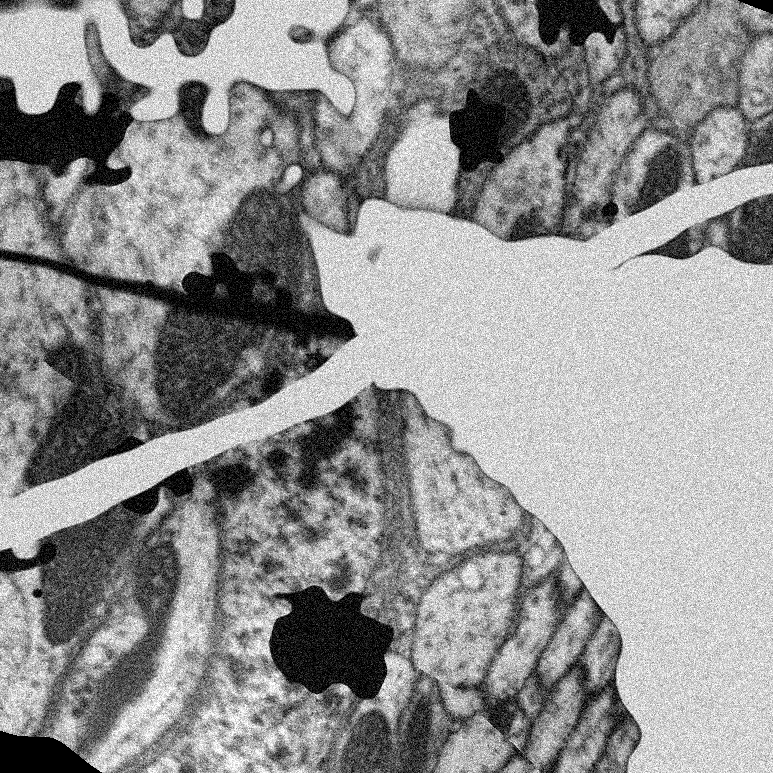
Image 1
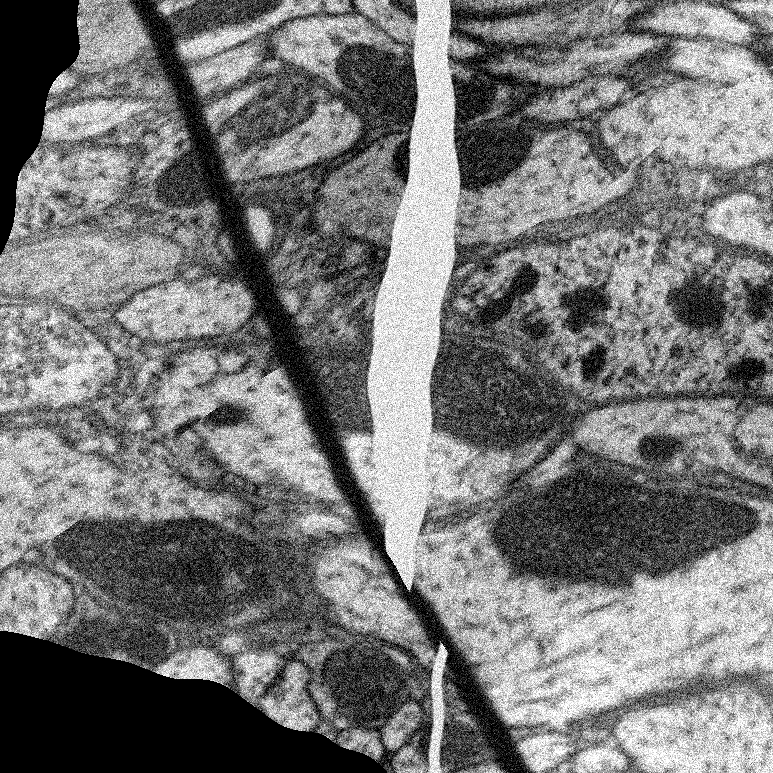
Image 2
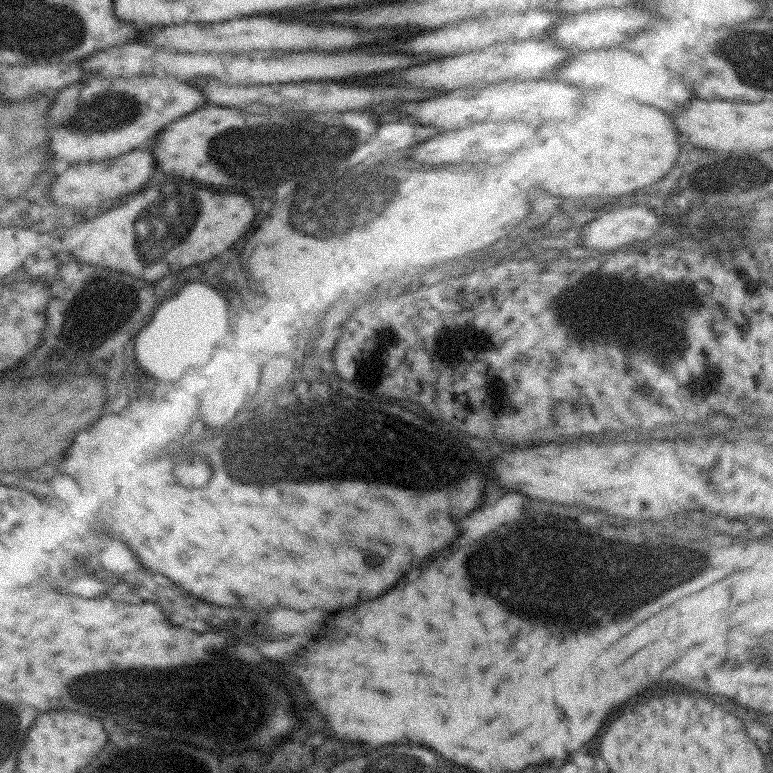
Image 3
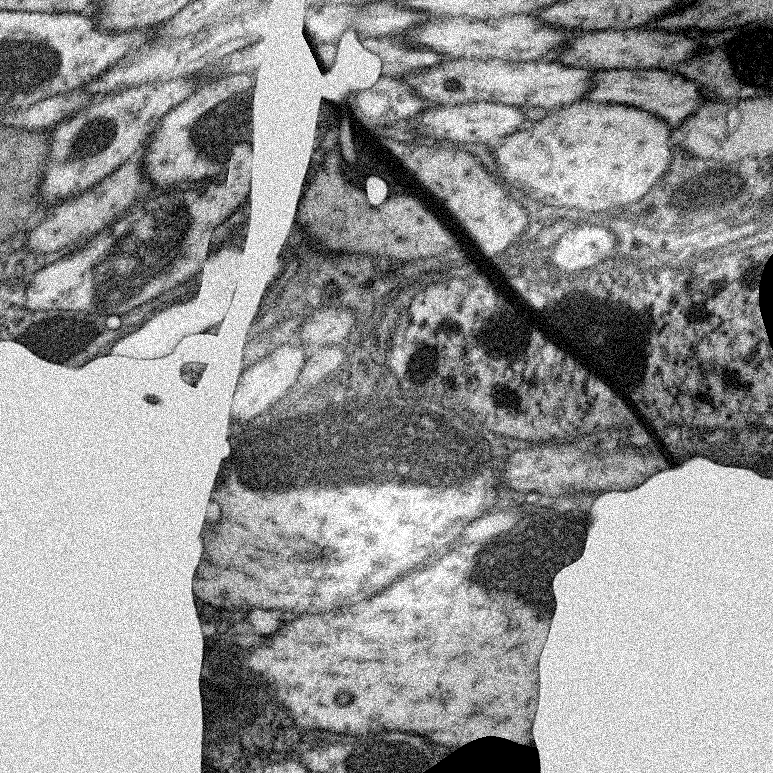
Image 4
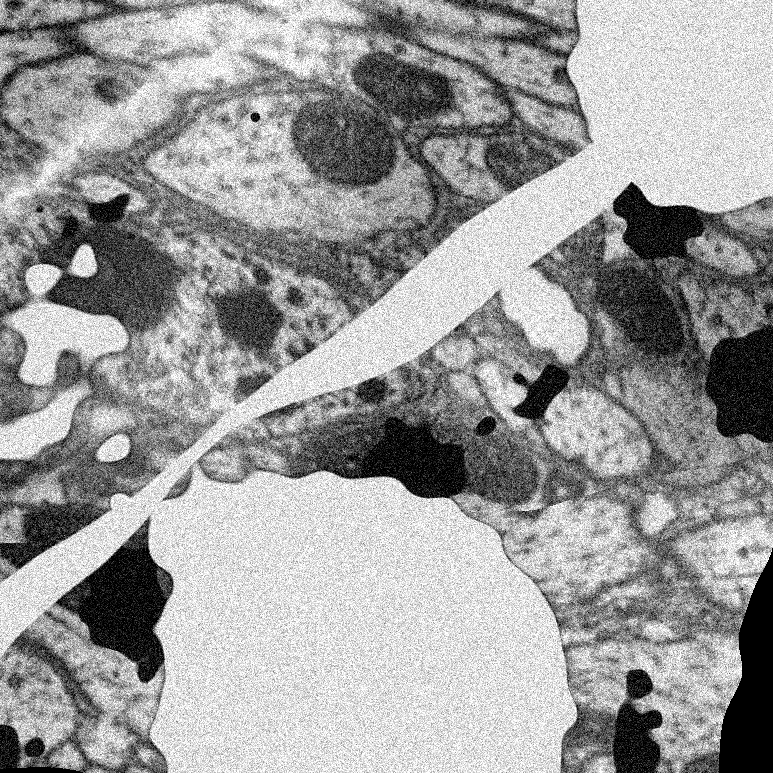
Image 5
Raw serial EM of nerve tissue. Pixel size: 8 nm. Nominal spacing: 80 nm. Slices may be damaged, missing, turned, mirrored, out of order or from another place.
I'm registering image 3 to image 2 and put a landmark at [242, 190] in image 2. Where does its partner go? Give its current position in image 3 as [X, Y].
[177, 280]

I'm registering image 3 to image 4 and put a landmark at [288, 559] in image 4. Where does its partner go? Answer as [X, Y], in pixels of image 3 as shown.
[284, 552]

